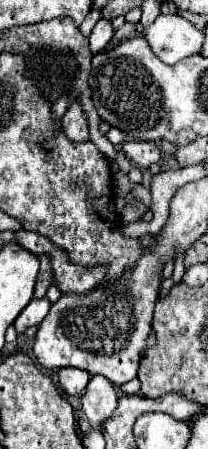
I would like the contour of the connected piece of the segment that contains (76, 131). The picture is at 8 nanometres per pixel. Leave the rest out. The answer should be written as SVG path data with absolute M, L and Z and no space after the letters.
M72 102L62 118L62 132L66 138L70 138L74 144L82 144L88 140L88 124L84 118L84 112L78 102Z

